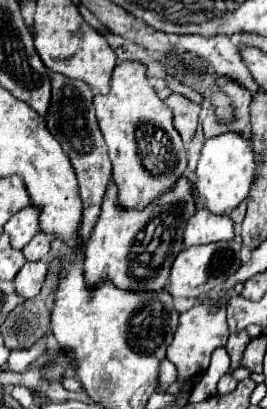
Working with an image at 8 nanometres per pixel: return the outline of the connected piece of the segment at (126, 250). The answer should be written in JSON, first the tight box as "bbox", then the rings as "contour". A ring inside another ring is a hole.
{"bbox":[84,178,196,292],"contour":[[[186,178],[166,196],[148,204],[142,212],[118,212],[114,208],[114,184],[108,184],[102,216],[94,226],[94,236],[84,252],[86,286],[92,290],[102,282],[112,282],[128,292],[160,292],[170,276],[170,264],[182,250],[182,228],[196,212],[196,198]]]}

